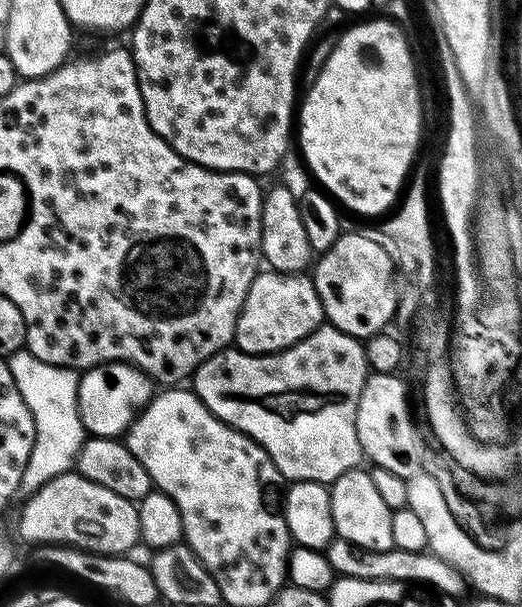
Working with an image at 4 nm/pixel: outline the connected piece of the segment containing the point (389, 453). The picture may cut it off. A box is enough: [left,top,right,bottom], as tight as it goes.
[357,372,424,478]

